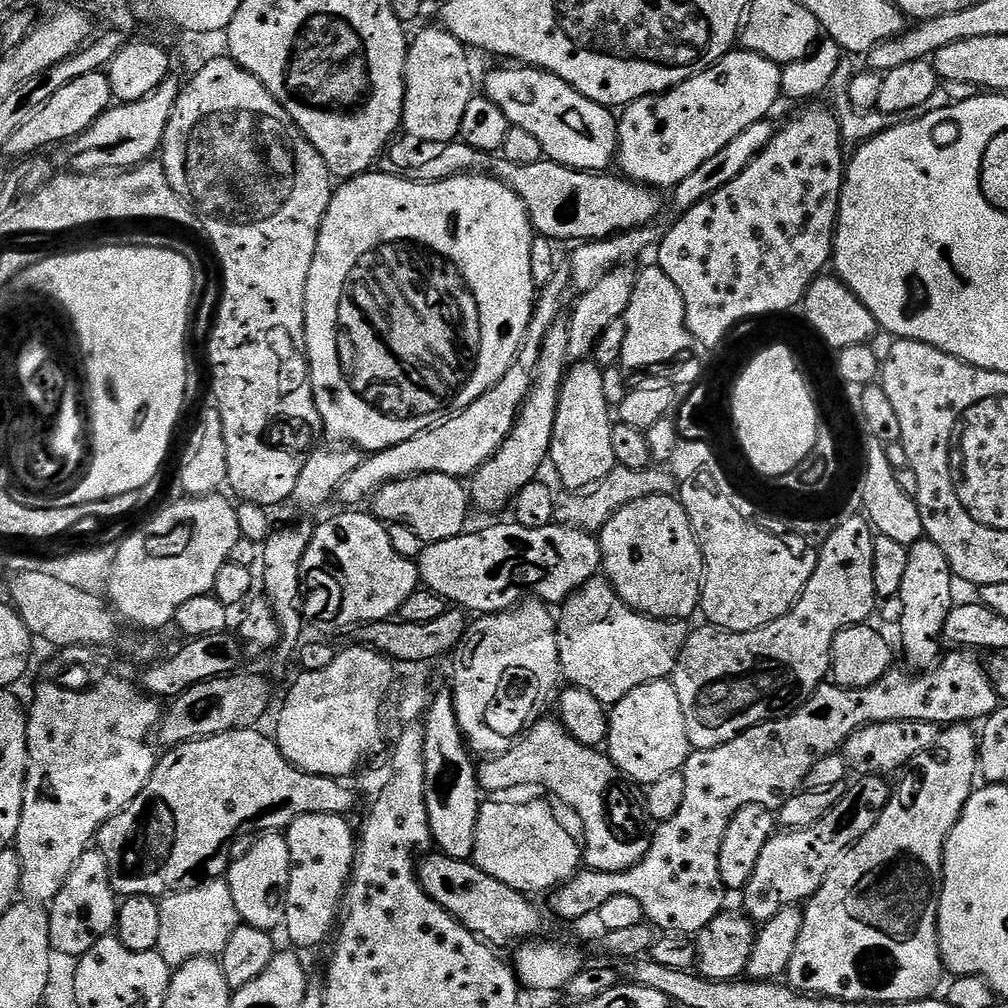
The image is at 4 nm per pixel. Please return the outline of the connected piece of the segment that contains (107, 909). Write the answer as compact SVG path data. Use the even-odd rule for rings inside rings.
M98 850L84 852L47 909L53 952L84 956L86 950L115 929L117 911L118 897L110 882L106 858Z

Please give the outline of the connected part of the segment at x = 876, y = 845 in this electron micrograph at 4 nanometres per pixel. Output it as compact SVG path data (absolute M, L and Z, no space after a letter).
M971 723L949 724L937 735L936 747L918 754L911 761L912 776L908 776L900 784L900 789L893 791L888 797L888 805L882 810L878 822L869 832L845 852L844 857L824 876L822 886L803 905L804 921L802 934L798 934L798 946L794 946L794 958L790 958L790 966L786 980L791 987L814 996L829 996L846 1002L914 1002L927 1000L946 976L946 965L940 957L940 939L938 938L938 914L940 913L940 892L944 888L944 843L954 830L966 802L971 798L978 784L978 732Z

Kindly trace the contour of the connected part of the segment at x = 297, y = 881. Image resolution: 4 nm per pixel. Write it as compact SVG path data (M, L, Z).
M309 814L300 816L286 829L292 869L288 897L283 903L284 924L297 949L318 947L327 938L328 931L330 936L337 923L358 859L358 840L352 837L348 822L342 816Z

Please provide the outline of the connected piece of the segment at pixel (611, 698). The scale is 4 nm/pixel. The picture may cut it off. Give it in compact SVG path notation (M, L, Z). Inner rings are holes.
M597 574L558 608L556 637L563 679L573 688L594 694L598 702L614 706L630 690L671 677L688 641L688 626L682 620L655 620L635 612L605 577Z

